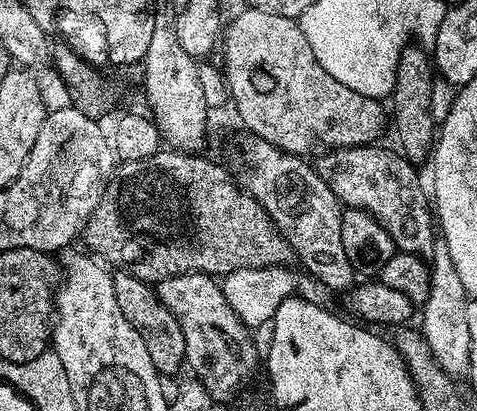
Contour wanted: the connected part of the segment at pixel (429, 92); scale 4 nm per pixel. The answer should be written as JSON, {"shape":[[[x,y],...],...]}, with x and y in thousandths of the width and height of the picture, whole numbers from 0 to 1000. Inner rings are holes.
{"shape":[[[862,105],[845,119],[839,153],[830,163],[830,202],[822,229],[822,324],[834,331],[832,360],[845,382],[870,406],[904,380],[914,350],[914,258],[910,253],[910,202],[914,170],[904,136],[883,107]]]}

